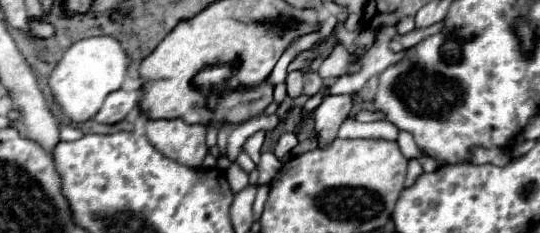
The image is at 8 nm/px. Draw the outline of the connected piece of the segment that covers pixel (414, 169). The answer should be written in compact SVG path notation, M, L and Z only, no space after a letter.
M417 159L409 161L409 171L407 171L407 179L405 179L405 187L411 187L415 185L415 181L421 177L423 169L421 169L421 163Z

